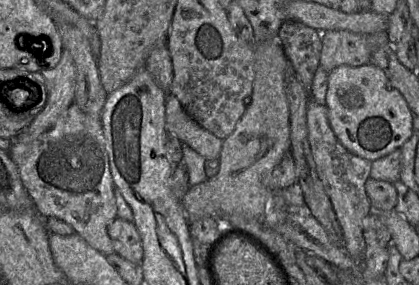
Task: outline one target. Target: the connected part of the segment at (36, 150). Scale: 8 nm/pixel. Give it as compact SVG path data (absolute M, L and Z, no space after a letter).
M73 103L49 131L31 143L24 159L16 164L39 214L68 223L104 255L115 252L108 235L108 226L117 217L115 185L101 118L84 113Z

